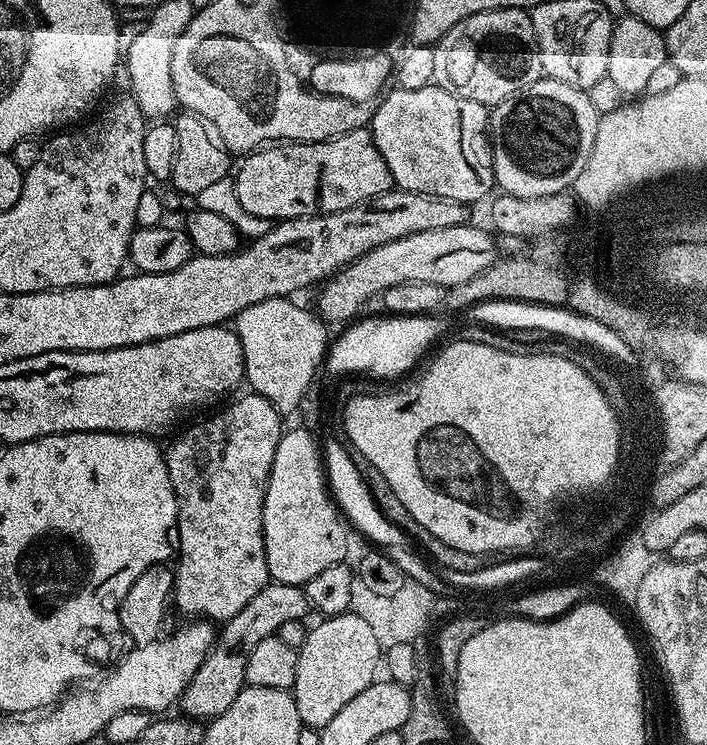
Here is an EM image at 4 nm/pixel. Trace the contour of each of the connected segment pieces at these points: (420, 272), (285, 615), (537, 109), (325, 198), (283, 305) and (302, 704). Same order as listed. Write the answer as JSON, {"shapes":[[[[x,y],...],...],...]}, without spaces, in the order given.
{"shapes":[[[[469,222],[442,230],[422,230],[422,234],[410,234],[406,238],[398,238],[394,242],[386,242],[382,246],[370,250],[362,258],[358,258],[354,263],[340,269],[319,289],[319,291],[321,290],[319,315],[328,322],[331,320],[351,321],[357,315],[355,312],[359,304],[364,304],[367,300],[368,303],[375,301],[381,292],[390,286],[398,286],[402,282],[434,282],[448,290],[455,288],[456,285],[466,283],[498,260],[497,237],[487,227],[485,227],[486,229],[475,228],[474,224]]],[[[275,582],[265,584],[262,590],[258,590],[258,594],[254,594],[254,598],[250,598],[250,602],[246,602],[246,606],[242,606],[242,610],[238,610],[238,614],[234,614],[234,618],[223,621],[212,649],[206,654],[202,666],[198,666],[198,674],[190,678],[190,686],[186,686],[180,695],[178,708],[184,711],[181,713],[194,720],[211,722],[230,710],[230,702],[234,702],[234,698],[238,698],[240,691],[246,687],[246,662],[254,646],[258,646],[262,638],[277,635],[280,628],[286,626],[286,622],[307,621],[312,611],[312,604],[301,585]]],[[[541,78],[541,80],[534,82],[529,88],[524,88],[521,92],[515,92],[510,98],[506,98],[502,103],[495,105],[490,112],[488,135],[492,145],[492,169],[496,175],[496,184],[500,188],[499,191],[510,196],[526,198],[527,200],[542,198],[543,196],[558,194],[559,192],[568,192],[575,185],[578,174],[582,174],[582,170],[590,158],[590,150],[594,150],[594,138],[598,134],[600,117],[601,113],[594,110],[594,102],[590,102],[585,89],[575,88],[566,82],[558,82],[557,80],[549,80],[547,78]]],[[[359,128],[350,134],[342,134],[333,140],[323,140],[317,144],[297,144],[295,142],[277,142],[265,146],[243,157],[240,169],[234,172],[238,202],[242,202],[250,214],[266,218],[273,222],[296,220],[299,216],[315,216],[322,212],[337,212],[372,200],[384,192],[393,191],[390,166],[382,158],[368,128]]],[[[275,296],[266,302],[254,302],[254,306],[246,306],[246,310],[234,318],[234,331],[242,342],[246,384],[252,387],[249,389],[255,395],[269,400],[282,414],[295,413],[299,409],[302,398],[317,379],[316,371],[325,363],[330,347],[330,335],[324,329],[325,321],[315,311],[307,312],[296,302],[292,298]]],[[[351,610],[342,613],[341,616],[329,616],[319,621],[321,624],[316,629],[309,631],[304,637],[304,645],[298,649],[298,670],[291,686],[292,697],[298,706],[300,723],[305,728],[322,729],[350,698],[362,694],[366,686],[370,686],[377,679],[376,667],[379,669],[382,664],[382,649],[379,642],[374,638],[369,623],[360,618]]]]}

